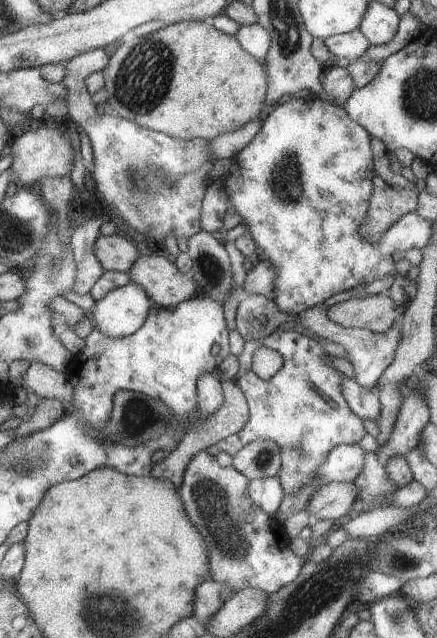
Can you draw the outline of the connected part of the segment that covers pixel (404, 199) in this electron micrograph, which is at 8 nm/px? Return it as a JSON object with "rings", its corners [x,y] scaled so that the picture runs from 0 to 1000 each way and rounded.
{"rings":[[[883,290],[879,296],[860,293],[854,299],[854,309],[847,312],[844,340],[838,342],[838,350],[826,356],[828,371],[860,381],[920,337],[929,334],[952,332],[957,318],[961,317],[961,306],[954,299],[934,296],[911,296]]]}

